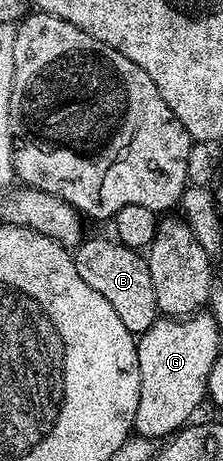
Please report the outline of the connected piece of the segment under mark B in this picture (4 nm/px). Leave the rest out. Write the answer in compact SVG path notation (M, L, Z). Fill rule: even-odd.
M85 237L74 250L74 268L78 268L78 276L94 288L114 308L118 320L126 324L131 334L145 334L158 317L154 284L150 280L150 268L147 257L141 251L123 246L115 237L91 238Z

